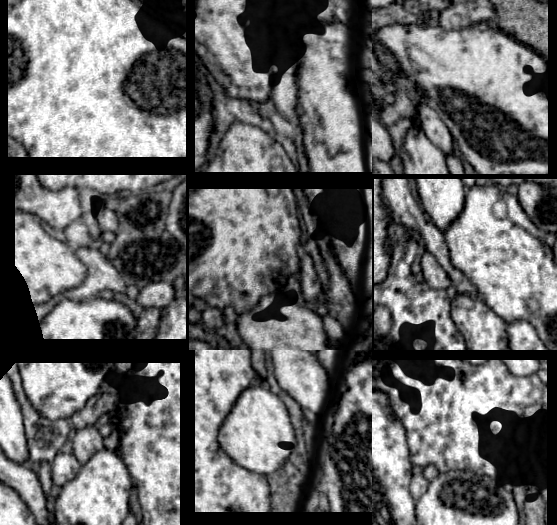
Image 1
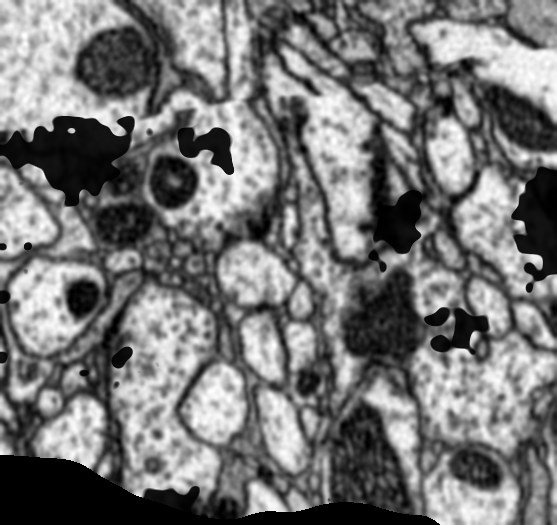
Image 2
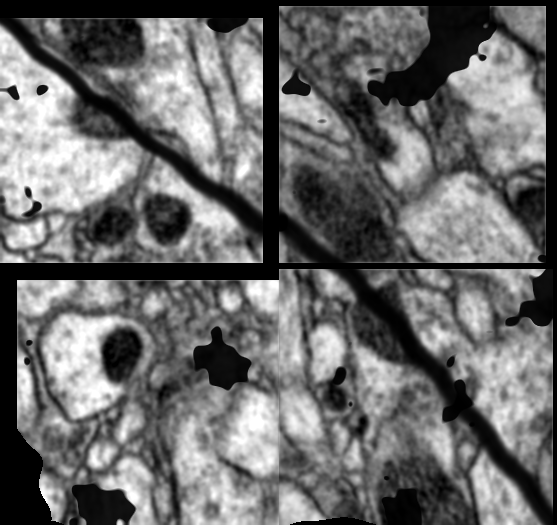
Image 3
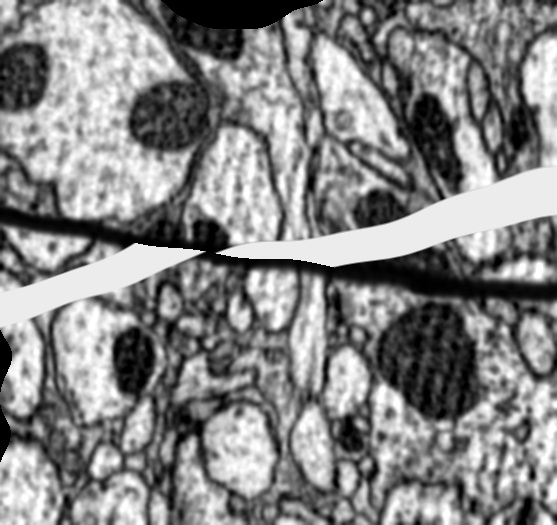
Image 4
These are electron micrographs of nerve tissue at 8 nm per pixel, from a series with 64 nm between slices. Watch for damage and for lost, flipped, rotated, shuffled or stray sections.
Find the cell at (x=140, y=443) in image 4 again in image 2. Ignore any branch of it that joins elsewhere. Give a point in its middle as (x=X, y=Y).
(x=74, y=380)

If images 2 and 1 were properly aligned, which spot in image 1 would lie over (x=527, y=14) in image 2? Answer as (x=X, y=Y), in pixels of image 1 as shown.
(x=522, y=17)

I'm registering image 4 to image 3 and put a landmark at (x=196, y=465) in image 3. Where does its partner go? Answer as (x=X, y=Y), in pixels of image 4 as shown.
(x=194, y=486)

